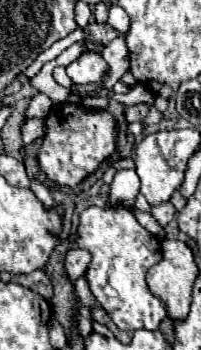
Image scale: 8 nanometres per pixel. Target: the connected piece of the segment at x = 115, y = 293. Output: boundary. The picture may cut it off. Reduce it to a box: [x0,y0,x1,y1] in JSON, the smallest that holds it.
[78,206,166,332]

